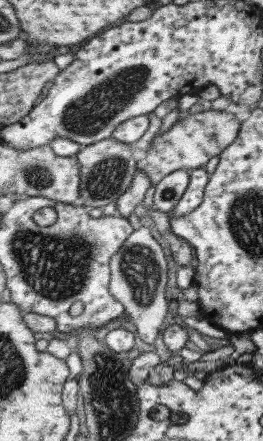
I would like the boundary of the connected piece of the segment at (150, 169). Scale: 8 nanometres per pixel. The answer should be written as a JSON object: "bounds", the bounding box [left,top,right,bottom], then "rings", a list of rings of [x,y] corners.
{"bounds":[135,109,241,185],"rings":[[[212,109],[204,112],[195,112],[178,119],[162,135],[154,135],[151,145],[146,151],[146,156],[135,165],[137,169],[144,171],[150,185],[156,184],[169,172],[184,169],[186,171],[203,167],[212,156],[222,152],[235,138],[241,121],[236,114]]]}

